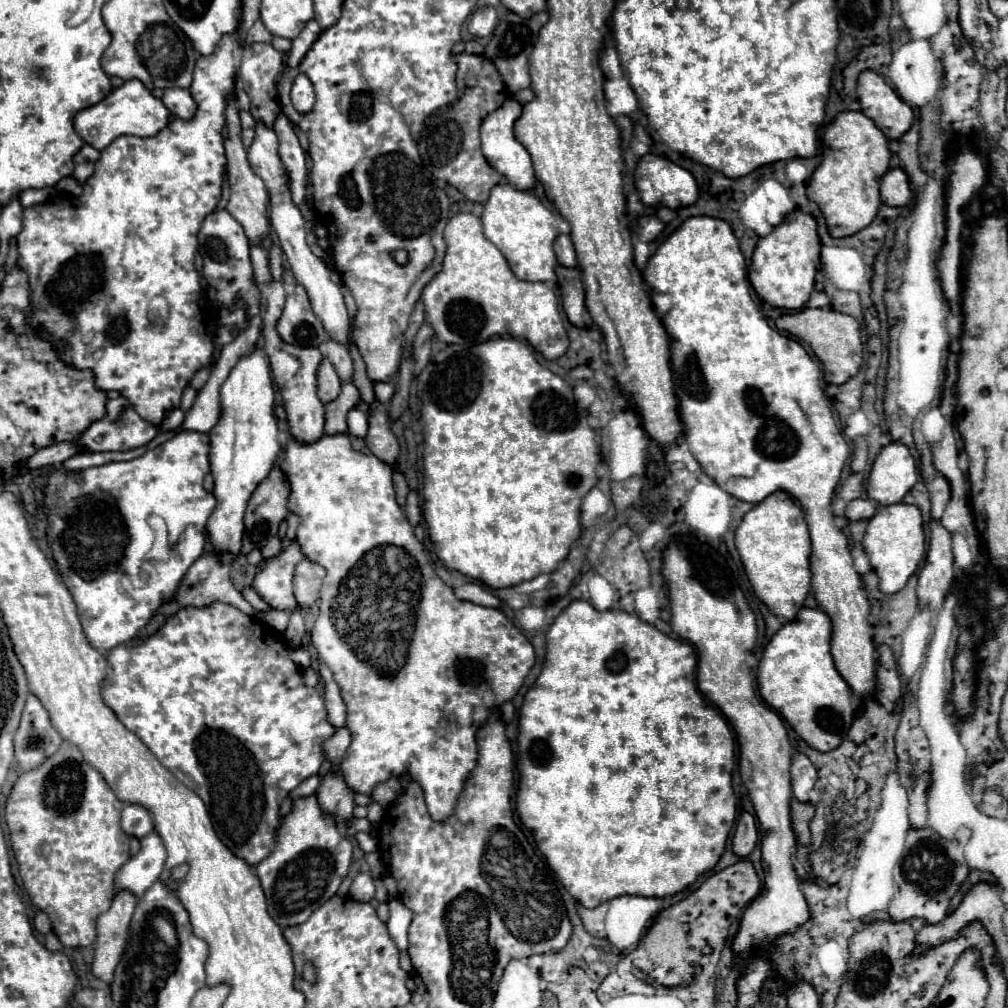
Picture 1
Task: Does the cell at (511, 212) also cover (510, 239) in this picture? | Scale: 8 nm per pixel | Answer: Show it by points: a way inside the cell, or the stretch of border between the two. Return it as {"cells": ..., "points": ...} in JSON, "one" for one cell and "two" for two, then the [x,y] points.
{"cells":"one","points":[[524,232]]}

